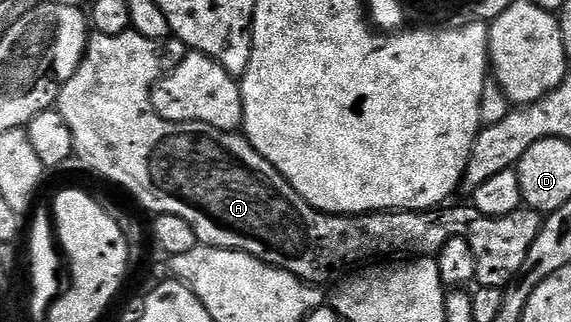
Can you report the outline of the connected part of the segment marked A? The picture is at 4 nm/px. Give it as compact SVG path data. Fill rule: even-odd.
M132 31L120 33L119 35L103 35L102 33L94 32L88 38L81 60L77 62L75 75L71 75L67 79L67 83L59 91L55 106L57 112L63 115L67 127L71 127L71 139L73 140L73 152L76 160L81 160L91 172L98 173L101 177L106 177L111 184L118 185L121 189L126 189L143 208L150 209L150 214L166 213L167 215L179 215L179 219L184 219L185 222L191 223L191 231L195 231L200 244L219 247L220 249L238 249L244 253L249 253L252 257L257 257L260 261L265 261L267 264L275 266L276 269L287 271L291 275L298 277L301 281L308 281L310 285L316 285L318 287L325 287L325 284L332 277L338 276L337 278L340 278L346 271L357 267L352 267L352 265L357 265L360 261L369 261L372 257L381 257L377 259L393 259L398 255L404 255L409 259L433 257L439 249L437 236L440 235L441 229L445 232L445 235L462 237L471 247L471 251L475 255L475 267L477 268L476 284L478 286L501 289L508 285L509 280L519 271L519 267L523 267L523 259L527 259L527 251L531 251L531 243L535 243L535 239L541 230L542 222L542 218L528 207L516 209L515 211L511 211L511 215L503 215L502 217L488 217L480 213L478 209L472 207L466 207L466 209L449 209L450 207L445 207L440 211L430 212L428 215L424 213L408 213L402 209L384 209L382 213L359 213L356 215L323 213L321 210L307 204L295 191L295 187L291 187L291 183L287 183L285 176L270 161L263 159L263 155L259 155L259 151L255 151L251 147L251 143L240 132L221 131L214 136L208 128L192 125L191 123L171 123L167 119L163 119L153 109L153 86L155 84L153 69L157 69L161 65L161 48L162 46L158 42L147 39L143 35Z

